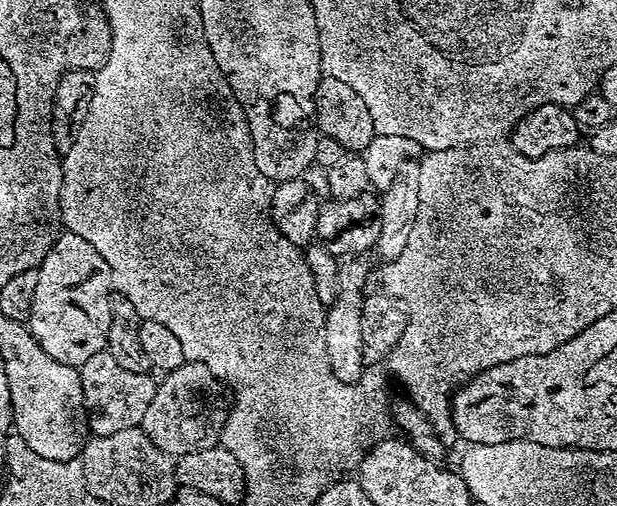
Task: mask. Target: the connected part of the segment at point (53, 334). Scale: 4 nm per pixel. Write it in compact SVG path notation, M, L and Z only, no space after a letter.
M75 233L58 234L51 249L35 271L35 305L27 327L49 358L63 365L81 368L95 353L106 350L113 320L113 282L107 261Z

